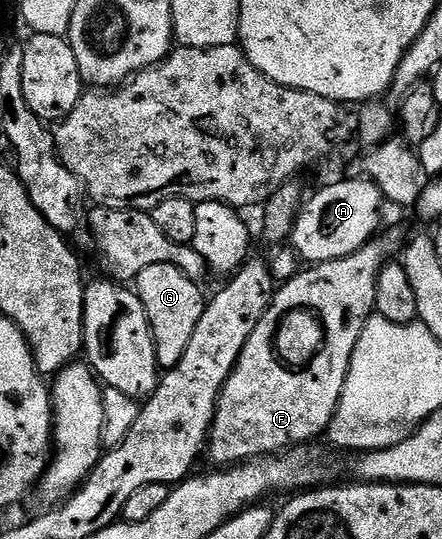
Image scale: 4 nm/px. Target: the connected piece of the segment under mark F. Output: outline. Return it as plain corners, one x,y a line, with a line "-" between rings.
393,229
390,233
382,232
376,239
369,241
359,251
355,251
350,257
340,257
334,261
322,261
314,264
312,267
302,268
290,279
284,282
274,292
273,302
267,307
267,311
263,315
263,319
259,319
259,323
255,327
255,331
251,331
251,335
247,339
247,343
243,347
243,351
239,355
237,365
233,368
233,374
227,379
227,383
221,388
221,397
217,401
217,413
213,417
213,428
209,431
209,440
207,442
207,457
214,461
217,467
232,467
242,461
251,461
255,457
268,457
276,455
286,449
304,446
306,443
313,443
317,436
324,434
328,430
329,425
333,422
333,417
337,413
337,404
343,395
343,387
347,379
347,371
351,363
351,355
355,351
355,343
359,343
359,335
363,331
363,327
369,322
369,318
374,316
377,308
377,280
381,274
383,266
390,264
393,257
402,252
403,240
401,241
401,233
397,229

